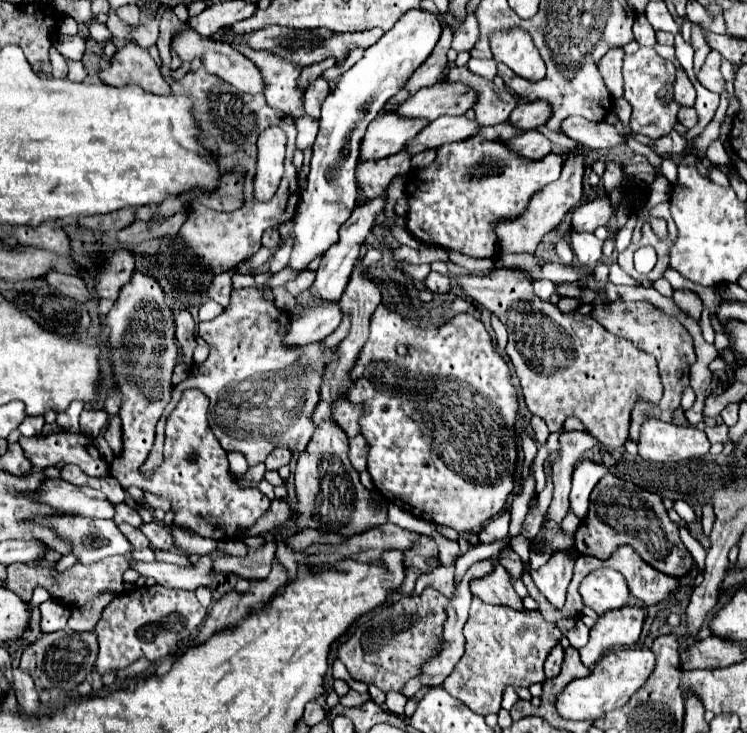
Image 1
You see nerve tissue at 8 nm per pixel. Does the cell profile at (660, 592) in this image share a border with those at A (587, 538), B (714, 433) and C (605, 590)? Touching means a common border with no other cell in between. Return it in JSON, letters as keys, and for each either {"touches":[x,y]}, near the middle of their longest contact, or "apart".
{"A":{"touches":[637,554]},"B":"apart","C":{"touches":[621,574]}}

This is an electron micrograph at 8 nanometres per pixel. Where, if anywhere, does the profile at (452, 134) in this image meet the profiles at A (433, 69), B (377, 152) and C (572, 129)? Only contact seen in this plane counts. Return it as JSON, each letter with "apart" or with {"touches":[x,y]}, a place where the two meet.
{"A":"apart","B":{"touches":[416,134]},"C":"apart"}

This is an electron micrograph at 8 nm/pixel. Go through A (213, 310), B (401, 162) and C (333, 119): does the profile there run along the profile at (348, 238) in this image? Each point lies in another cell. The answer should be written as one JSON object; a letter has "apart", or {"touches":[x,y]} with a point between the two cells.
{"A":"apart","B":{"touches":[376,198]},"C":{"touches":[339,231]}}

